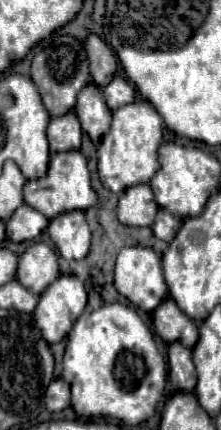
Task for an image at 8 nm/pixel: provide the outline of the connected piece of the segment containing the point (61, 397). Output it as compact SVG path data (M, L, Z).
M62 378L52 380L50 388L46 390L46 408L48 412L62 412L70 406L70 384Z

